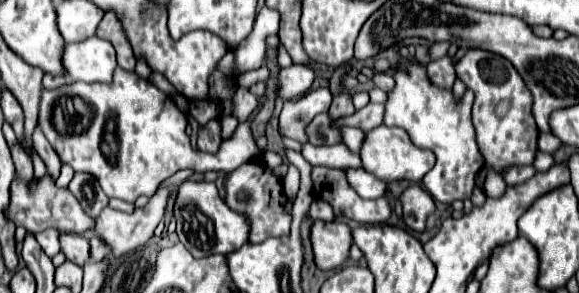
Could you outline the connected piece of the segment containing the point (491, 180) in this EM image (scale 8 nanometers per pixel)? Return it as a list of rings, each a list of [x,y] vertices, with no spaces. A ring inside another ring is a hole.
[[[484,165],[486,167],[486,181],[484,181],[484,193],[488,197],[500,197],[504,191],[506,191],[506,183],[502,179],[500,173],[496,173],[492,167]]]

